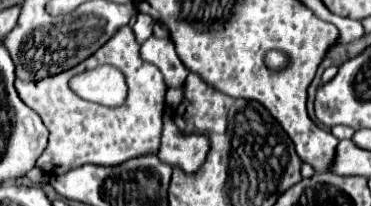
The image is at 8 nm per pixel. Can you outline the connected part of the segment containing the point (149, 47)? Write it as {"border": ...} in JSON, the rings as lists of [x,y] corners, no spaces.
{"border":[[[150,35],[150,39],[144,41],[140,55],[144,61],[156,65],[162,71],[168,87],[180,87],[184,83],[184,77],[188,75],[188,71],[184,69],[182,61],[178,59],[174,45],[168,37]]]}

